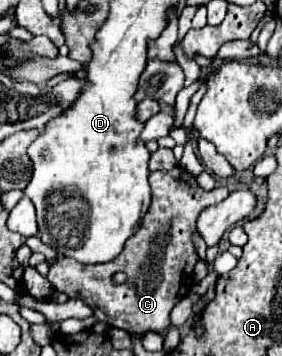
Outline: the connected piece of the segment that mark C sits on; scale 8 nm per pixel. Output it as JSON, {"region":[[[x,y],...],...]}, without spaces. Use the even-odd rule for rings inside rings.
{"region":[[[181,167],[149,173],[149,185],[151,205],[141,219],[141,227],[127,239],[123,251],[113,261],[83,265],[71,257],[57,257],[49,265],[47,273],[53,289],[69,297],[83,299],[99,321],[130,334],[147,331],[160,333],[171,325],[169,311],[191,289],[193,267],[199,261],[193,243],[193,231],[197,231],[195,221],[203,209],[227,199],[229,195],[225,185],[219,185],[213,191],[203,191],[195,177]],[[115,273],[125,273],[125,283],[117,285],[113,281]]]}

